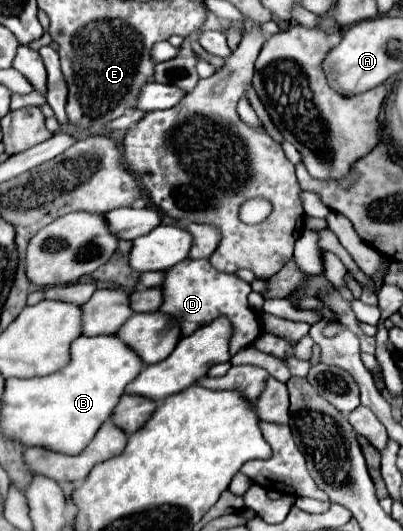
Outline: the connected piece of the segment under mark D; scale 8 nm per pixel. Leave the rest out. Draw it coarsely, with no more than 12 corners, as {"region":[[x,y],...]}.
{"region":[[208,260],[166,270],[162,312],[182,336],[228,316],[232,356],[260,336],[250,284]]}

